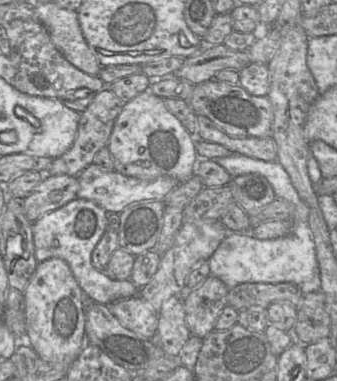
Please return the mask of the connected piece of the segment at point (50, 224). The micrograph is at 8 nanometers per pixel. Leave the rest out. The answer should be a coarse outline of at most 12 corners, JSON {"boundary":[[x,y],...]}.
{"boundary":[[75,198],[32,225],[37,262],[63,259],[88,301],[137,296],[92,264],[108,212]]}

